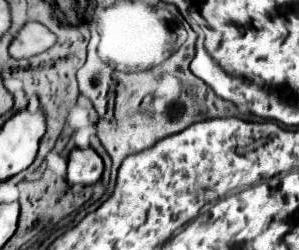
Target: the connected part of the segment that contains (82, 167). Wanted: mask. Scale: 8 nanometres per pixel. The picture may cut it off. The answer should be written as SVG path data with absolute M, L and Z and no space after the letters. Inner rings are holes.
M75 148L69 158L69 168L67 168L67 182L71 186L79 184L79 186L87 186L87 184L95 184L101 178L103 172L103 160L97 156L97 152L93 148Z

